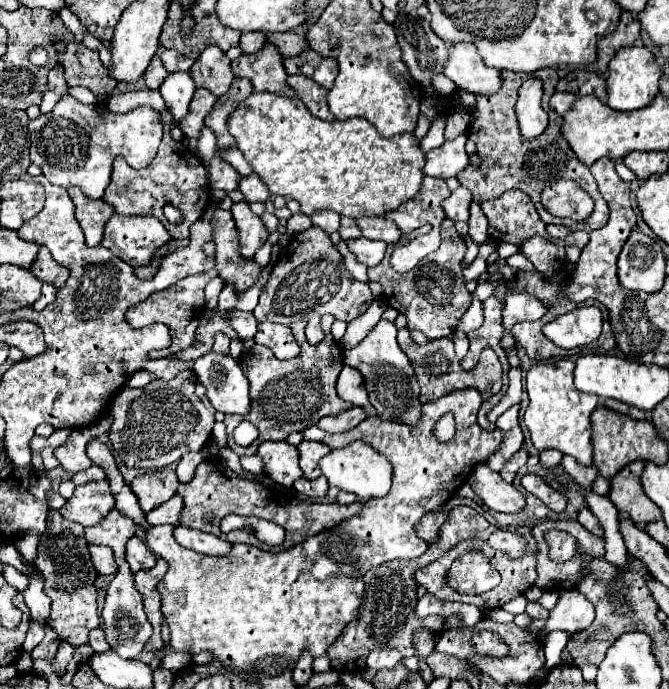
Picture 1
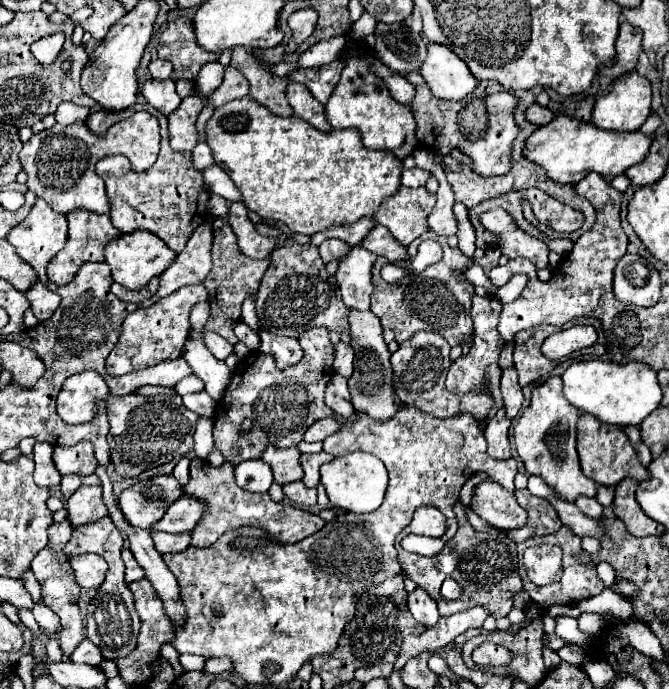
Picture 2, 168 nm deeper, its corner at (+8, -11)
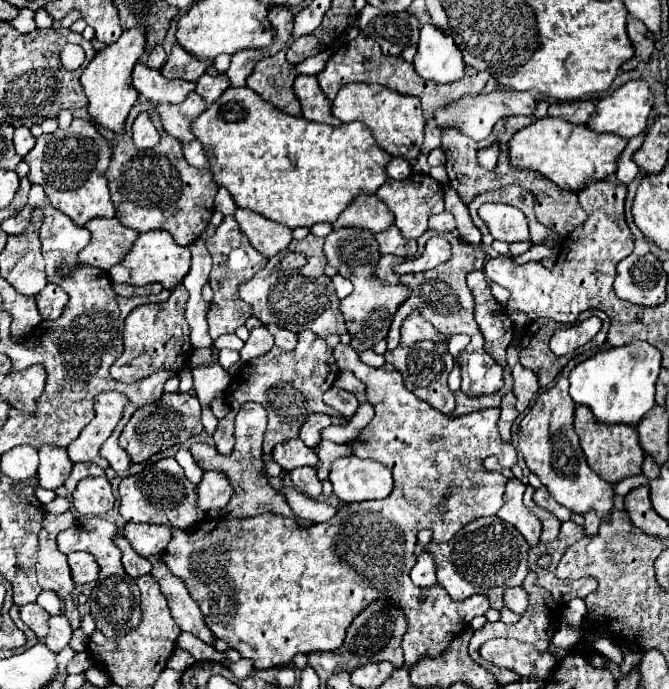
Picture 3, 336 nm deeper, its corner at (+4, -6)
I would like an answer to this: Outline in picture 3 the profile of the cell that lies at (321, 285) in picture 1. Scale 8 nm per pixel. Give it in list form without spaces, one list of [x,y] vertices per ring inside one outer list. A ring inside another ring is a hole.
[[[312,233],[308,237],[304,237],[302,241],[292,241],[290,247],[286,251],[282,251],[282,255],[274,255],[268,259],[266,267],[256,271],[256,275],[250,281],[244,281],[238,291],[240,291],[240,299],[244,299],[246,303],[250,303],[254,307],[254,315],[264,323],[274,323],[278,327],[284,327],[292,333],[300,333],[300,331],[314,331],[318,337],[328,337],[332,333],[336,335],[344,335],[346,333],[346,325],[344,319],[340,315],[340,299],[336,297],[336,291],[332,287],[332,279],[324,275],[324,267],[326,267],[326,257],[322,253],[322,245],[324,239],[322,237],[314,237]],[[290,251],[302,253],[306,255],[308,263],[306,267],[298,269],[298,271],[286,271],[286,273],[272,273],[272,269],[282,261],[282,257]]]

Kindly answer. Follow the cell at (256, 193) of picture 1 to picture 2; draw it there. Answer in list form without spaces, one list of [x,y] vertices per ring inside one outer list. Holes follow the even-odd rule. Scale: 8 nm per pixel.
[[[214,164],[214,168],[208,168],[208,172],[202,172],[202,176],[208,192],[220,194],[228,202],[242,202],[242,192],[236,188],[236,184],[232,184],[228,172],[224,172],[218,164]]]

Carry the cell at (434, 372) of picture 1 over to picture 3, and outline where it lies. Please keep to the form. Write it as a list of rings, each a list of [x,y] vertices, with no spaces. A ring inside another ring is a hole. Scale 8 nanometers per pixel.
[[[412,311],[402,323],[402,339],[394,351],[384,353],[386,361],[392,363],[404,377],[404,385],[410,393],[430,403],[434,409],[450,415],[454,411],[454,395],[448,389],[448,375],[454,367],[454,357],[448,353],[446,335],[438,333],[432,323],[428,323],[420,311]]]

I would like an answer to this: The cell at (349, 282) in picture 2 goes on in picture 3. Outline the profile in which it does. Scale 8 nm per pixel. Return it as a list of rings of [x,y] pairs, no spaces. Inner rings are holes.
[[[334,275],[332,283],[334,283],[334,289],[336,289],[338,299],[344,299],[344,297],[348,297],[352,293],[352,283],[348,279],[344,279],[342,275]]]

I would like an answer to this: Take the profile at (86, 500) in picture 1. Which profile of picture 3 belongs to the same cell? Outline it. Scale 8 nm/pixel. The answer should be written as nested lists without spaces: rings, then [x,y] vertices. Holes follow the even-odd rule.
[[[106,475],[102,477],[84,477],[84,481],[78,483],[76,491],[72,493],[74,497],[74,509],[80,515],[90,515],[90,517],[100,517],[108,513],[114,507],[114,495],[110,481]]]

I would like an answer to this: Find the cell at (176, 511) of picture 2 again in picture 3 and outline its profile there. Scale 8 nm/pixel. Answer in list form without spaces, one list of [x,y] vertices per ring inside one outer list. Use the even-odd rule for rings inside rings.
[[[206,471],[198,483],[198,505],[202,511],[222,511],[232,499],[230,479],[222,471]]]

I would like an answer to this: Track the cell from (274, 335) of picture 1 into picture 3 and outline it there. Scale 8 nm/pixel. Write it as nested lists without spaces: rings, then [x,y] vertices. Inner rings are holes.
[[[268,325],[268,331],[274,335],[276,345],[278,345],[280,349],[284,349],[284,351],[292,351],[292,349],[296,347],[296,343],[298,343],[298,335],[296,335],[296,333],[286,331],[286,329],[278,327],[278,325]]]

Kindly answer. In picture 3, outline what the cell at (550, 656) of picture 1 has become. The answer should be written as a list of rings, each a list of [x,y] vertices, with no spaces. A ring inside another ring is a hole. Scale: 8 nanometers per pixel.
[[[602,635],[602,639],[598,639],[598,641],[594,643],[594,649],[596,649],[598,653],[602,653],[604,657],[608,657],[610,661],[614,661],[618,667],[622,667],[622,663],[624,663],[624,651],[622,651],[622,647],[620,647],[618,643],[614,643],[610,637]]]

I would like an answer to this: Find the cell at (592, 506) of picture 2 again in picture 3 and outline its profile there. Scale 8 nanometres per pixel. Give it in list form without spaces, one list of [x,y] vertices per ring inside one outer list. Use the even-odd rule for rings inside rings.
[[[588,511],[584,515],[584,531],[588,537],[594,537],[598,533],[598,527],[600,527],[600,519],[596,519],[596,513]]]

